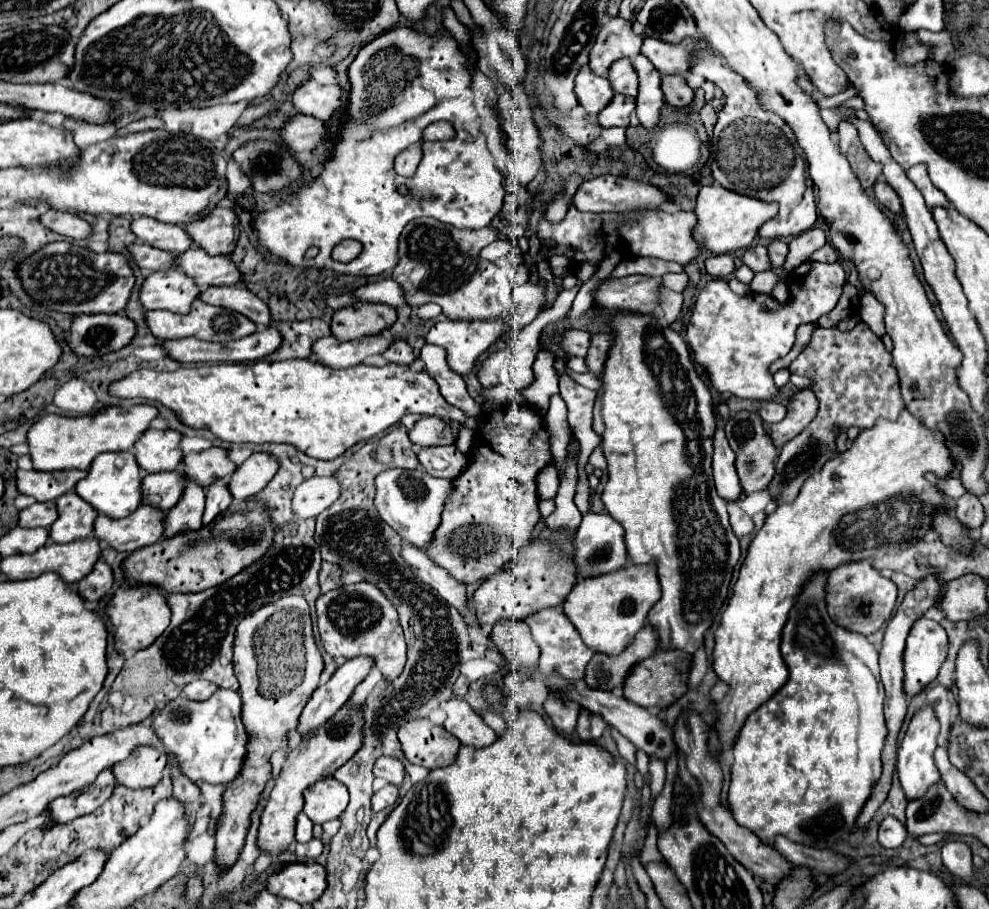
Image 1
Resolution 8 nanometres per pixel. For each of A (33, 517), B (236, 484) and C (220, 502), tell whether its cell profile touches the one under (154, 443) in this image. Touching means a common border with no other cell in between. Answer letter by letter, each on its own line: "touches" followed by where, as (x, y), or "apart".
A: apart
B: apart
C: apart

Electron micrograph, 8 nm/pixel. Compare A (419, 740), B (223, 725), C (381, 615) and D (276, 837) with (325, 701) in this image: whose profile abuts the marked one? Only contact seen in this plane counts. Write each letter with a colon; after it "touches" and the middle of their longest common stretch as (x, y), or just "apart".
A: apart
B: apart
C: touches (362, 656)
D: touches (323, 723)

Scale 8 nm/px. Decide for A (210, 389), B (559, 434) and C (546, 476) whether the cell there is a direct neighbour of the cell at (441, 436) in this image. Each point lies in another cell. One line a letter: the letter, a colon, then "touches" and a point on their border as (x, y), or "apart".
A: touches (433, 415)
B: apart
C: apart

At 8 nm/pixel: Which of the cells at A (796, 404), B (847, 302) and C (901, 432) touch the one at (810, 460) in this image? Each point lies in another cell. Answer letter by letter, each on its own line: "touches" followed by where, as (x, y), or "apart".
A: touches (810, 422)
B: touches (827, 327)
C: touches (806, 480)

